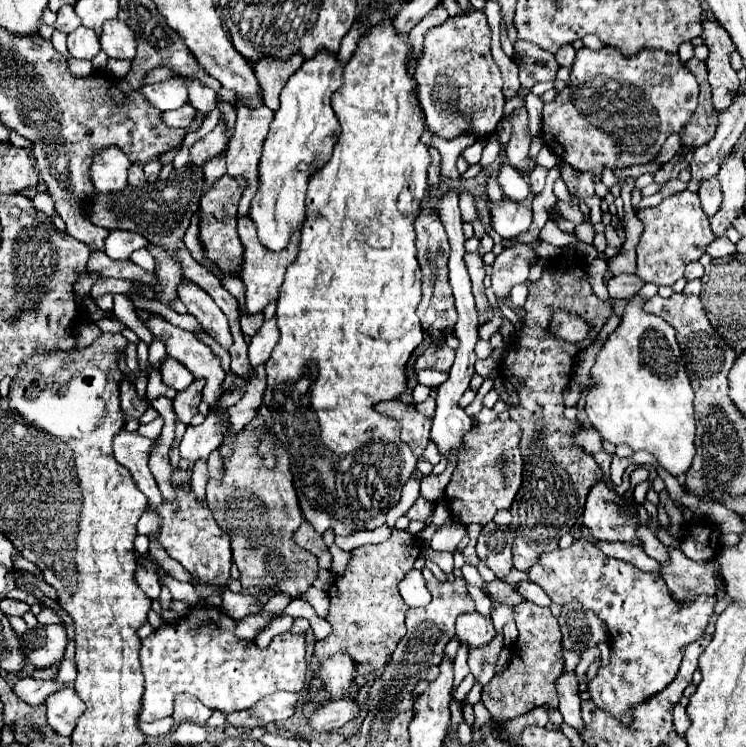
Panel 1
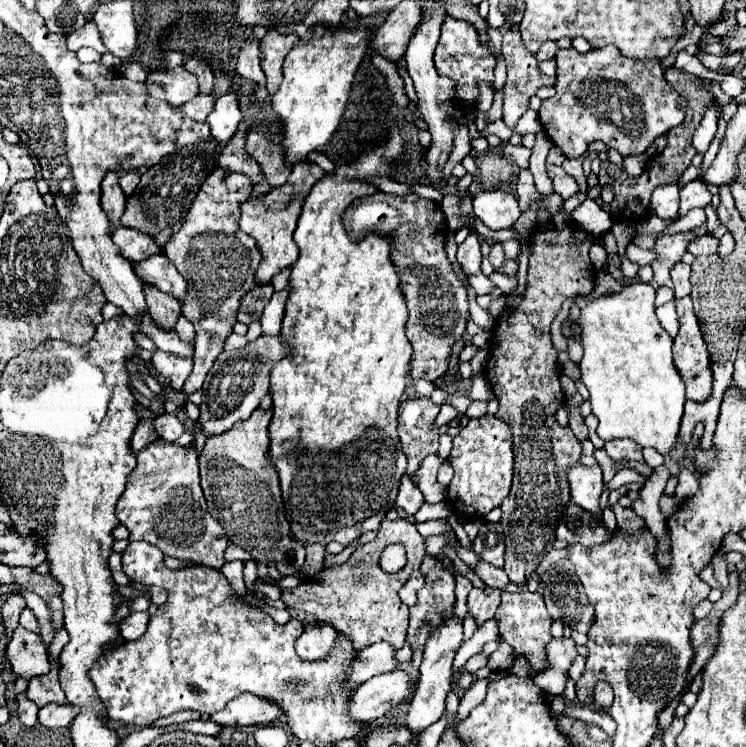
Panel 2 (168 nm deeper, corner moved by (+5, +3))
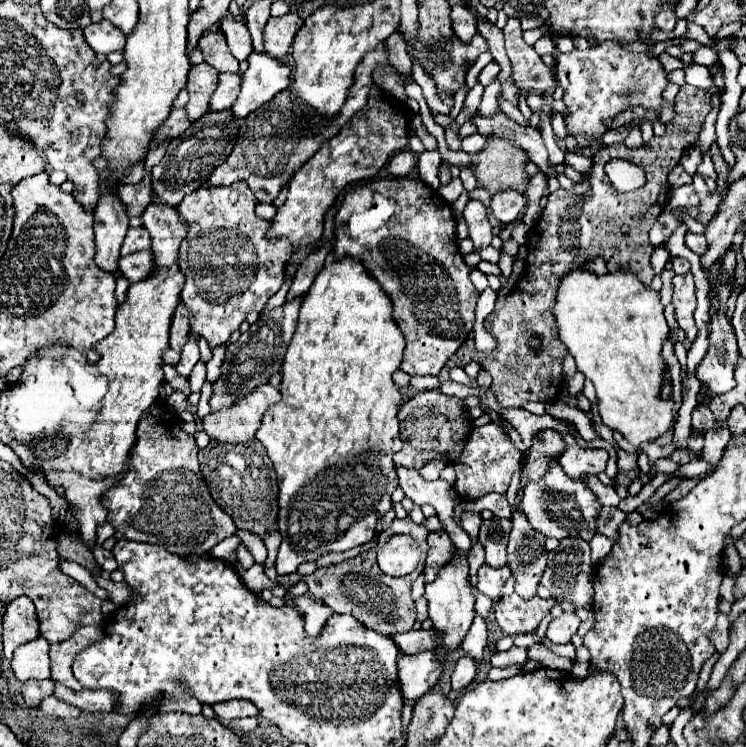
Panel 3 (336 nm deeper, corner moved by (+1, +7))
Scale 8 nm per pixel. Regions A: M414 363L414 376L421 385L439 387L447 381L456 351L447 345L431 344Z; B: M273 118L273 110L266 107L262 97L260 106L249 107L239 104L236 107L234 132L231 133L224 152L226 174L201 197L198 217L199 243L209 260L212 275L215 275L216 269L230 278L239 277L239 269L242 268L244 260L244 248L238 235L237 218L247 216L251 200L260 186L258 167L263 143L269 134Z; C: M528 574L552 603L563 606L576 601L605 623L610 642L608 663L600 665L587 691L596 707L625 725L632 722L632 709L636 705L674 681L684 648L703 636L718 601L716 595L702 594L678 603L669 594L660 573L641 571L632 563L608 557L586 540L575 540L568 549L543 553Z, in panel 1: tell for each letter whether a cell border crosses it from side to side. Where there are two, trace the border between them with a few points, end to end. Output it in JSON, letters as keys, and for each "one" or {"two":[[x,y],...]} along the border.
{"A":{"two":[[415,370],[433,368],[447,373]]},"B":{"two":[[226,174],[240,175],[245,180],[245,186],[237,201],[238,215]]},"C":"one"}

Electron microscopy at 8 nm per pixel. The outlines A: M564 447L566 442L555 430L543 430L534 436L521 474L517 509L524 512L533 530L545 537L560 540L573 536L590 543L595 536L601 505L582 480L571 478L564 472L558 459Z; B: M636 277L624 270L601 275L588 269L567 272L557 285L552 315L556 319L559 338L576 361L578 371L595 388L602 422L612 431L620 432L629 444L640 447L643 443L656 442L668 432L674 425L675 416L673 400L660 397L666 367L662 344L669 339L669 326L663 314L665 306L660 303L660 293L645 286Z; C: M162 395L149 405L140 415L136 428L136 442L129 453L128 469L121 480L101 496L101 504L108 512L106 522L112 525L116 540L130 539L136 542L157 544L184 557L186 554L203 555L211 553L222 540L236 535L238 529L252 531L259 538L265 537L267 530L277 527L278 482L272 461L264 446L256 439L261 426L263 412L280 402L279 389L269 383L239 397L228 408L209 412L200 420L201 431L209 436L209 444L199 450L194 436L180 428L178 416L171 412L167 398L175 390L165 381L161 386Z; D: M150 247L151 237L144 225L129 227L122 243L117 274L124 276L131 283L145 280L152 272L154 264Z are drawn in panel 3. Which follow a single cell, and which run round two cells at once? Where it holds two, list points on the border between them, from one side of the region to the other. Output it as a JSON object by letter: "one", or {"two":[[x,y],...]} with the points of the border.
{"A":{"two":[[557,458],[555,456],[550,461],[540,476],[535,479],[529,477],[522,486]]},"B":"one","C":{"two":[[199,450],[197,452],[197,462],[204,483],[211,497],[234,520],[238,528]]},"D":{"two":[[149,250],[143,249],[121,257]]}}

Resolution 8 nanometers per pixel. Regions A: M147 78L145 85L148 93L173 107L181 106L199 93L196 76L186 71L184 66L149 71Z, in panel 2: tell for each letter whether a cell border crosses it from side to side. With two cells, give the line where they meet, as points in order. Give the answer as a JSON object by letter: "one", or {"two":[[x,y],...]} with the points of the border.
{"A":"one"}

